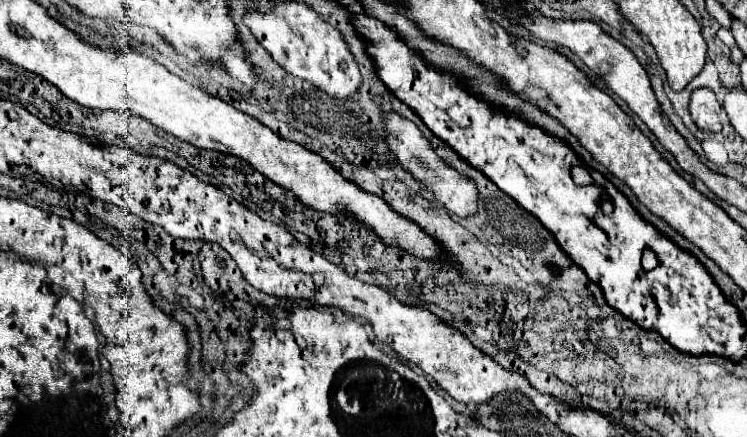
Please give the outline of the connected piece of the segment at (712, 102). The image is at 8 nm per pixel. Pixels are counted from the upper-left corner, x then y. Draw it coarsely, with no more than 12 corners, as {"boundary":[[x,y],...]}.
{"boundary":[[709,88],[691,94],[689,112],[697,128],[719,132],[723,108]]}

